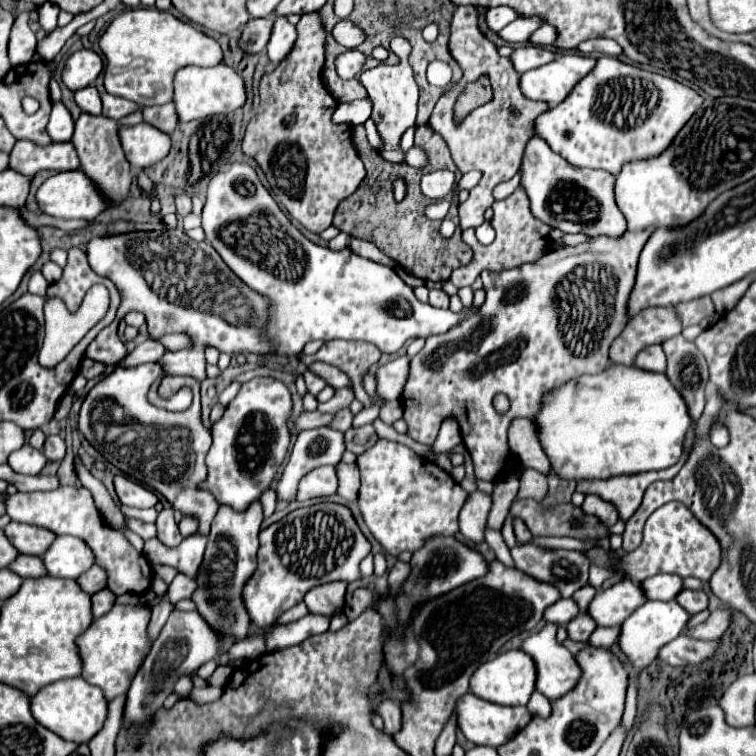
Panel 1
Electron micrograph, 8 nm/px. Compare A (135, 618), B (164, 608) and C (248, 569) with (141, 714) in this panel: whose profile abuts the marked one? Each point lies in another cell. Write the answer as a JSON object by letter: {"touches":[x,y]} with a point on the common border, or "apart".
{"A":{"touches":[138,669]},"B":{"touches":[163,626]},"C":{"touches":[210,629]}}

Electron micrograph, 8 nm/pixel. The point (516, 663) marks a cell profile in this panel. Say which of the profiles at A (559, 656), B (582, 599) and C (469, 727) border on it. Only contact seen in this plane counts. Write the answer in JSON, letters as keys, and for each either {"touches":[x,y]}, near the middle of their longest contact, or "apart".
{"A":{"touches":[533,666]},"B":"apart","C":{"touches":[484,699]}}

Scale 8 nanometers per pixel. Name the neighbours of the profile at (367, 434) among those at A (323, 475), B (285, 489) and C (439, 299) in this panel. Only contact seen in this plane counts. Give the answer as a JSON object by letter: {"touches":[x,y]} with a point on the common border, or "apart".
{"A":"apart","B":{"touches":[345,440]},"C":"apart"}

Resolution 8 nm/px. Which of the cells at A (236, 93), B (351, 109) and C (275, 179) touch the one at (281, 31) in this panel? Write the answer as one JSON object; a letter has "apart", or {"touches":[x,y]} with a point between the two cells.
{"A":"apart","B":"apart","C":{"touches":[291,48]}}

